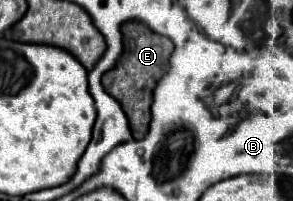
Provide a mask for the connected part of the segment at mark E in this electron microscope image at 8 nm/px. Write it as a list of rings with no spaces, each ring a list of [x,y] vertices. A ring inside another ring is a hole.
[[[140,21],[124,23],[122,33],[124,33],[124,53],[122,53],[118,65],[102,77],[102,85],[112,97],[118,99],[124,113],[128,113],[128,121],[130,121],[134,139],[142,139],[148,133],[148,125],[152,119],[150,107],[152,107],[154,87],[162,79],[162,75],[168,71],[168,59],[172,55],[174,45],[168,37],[156,35],[154,31],[148,29],[148,25],[144,25]],[[142,87],[144,87],[144,101],[142,101]]]

